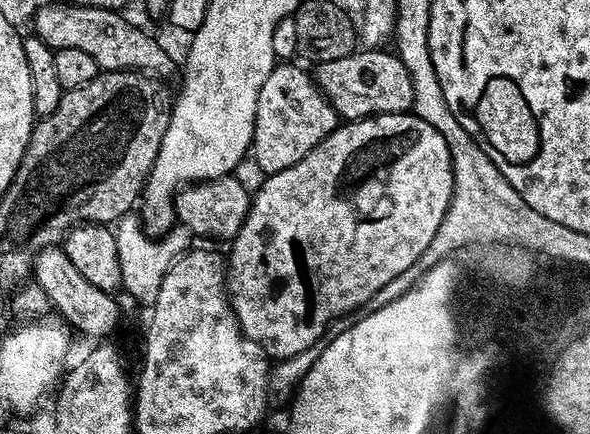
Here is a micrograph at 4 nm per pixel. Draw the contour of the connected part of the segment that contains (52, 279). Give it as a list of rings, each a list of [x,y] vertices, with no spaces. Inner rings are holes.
[[[52,246],[42,251],[36,256],[36,261],[32,264],[31,277],[35,285],[46,292],[51,309],[63,321],[67,322],[73,331],[85,334],[92,340],[104,340],[116,330],[116,325],[120,322],[120,306],[115,302],[113,295],[102,288],[94,288],[74,264],[70,264],[70,256],[60,246]]]

